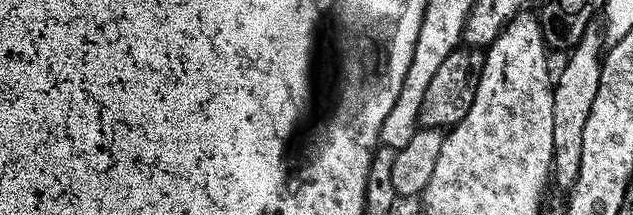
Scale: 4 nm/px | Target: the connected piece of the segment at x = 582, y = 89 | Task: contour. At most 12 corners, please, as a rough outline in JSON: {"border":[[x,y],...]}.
{"border":[[590,24],[553,83],[552,181],[572,190],[603,61]]}

